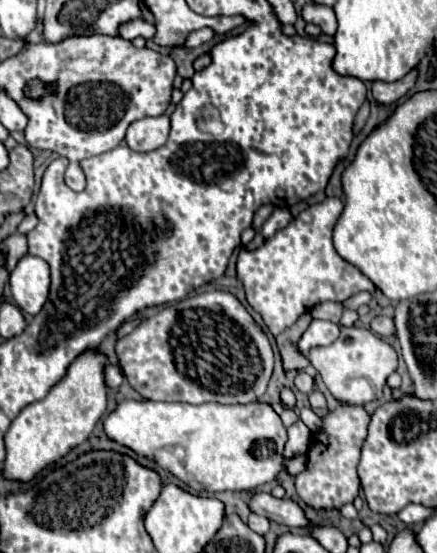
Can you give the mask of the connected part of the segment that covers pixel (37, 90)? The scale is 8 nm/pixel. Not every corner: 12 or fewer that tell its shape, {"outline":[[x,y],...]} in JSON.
{"outline":[[39,79],[25,85],[25,95],[43,99],[47,91],[55,91],[55,85],[45,85]]}

